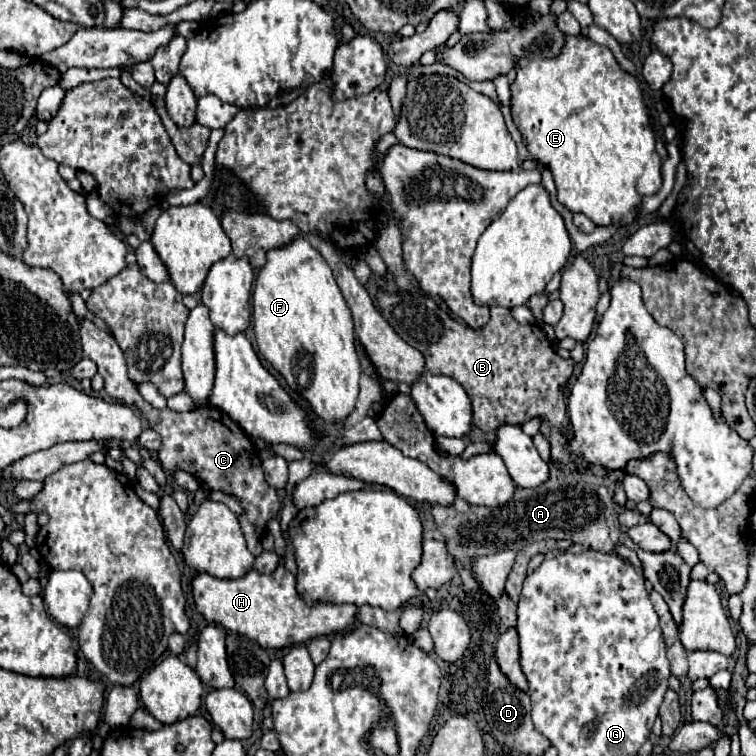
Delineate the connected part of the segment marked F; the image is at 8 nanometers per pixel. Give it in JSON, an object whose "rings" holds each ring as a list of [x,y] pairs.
{"rings":[[[299,236],[289,246],[267,252],[267,264],[259,270],[253,292],[253,324],[259,352],[283,376],[287,386],[295,388],[299,396],[305,398],[317,418],[325,424],[335,424],[353,412],[359,396],[361,364],[355,350],[351,310],[333,278],[331,268],[307,242],[307,238]]]}

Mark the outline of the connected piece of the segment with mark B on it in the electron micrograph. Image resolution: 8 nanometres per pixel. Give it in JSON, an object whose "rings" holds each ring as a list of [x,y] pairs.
{"rings":[[[381,292],[379,308],[391,328],[425,356],[427,372],[449,376],[465,388],[471,398],[473,424],[477,428],[493,432],[501,424],[521,426],[533,418],[541,418],[539,434],[551,444],[551,460],[557,464],[571,460],[565,384],[575,372],[575,362],[561,358],[551,348],[541,326],[519,324],[507,308],[493,306],[483,330],[475,330],[451,318],[431,298],[411,292]]]}

